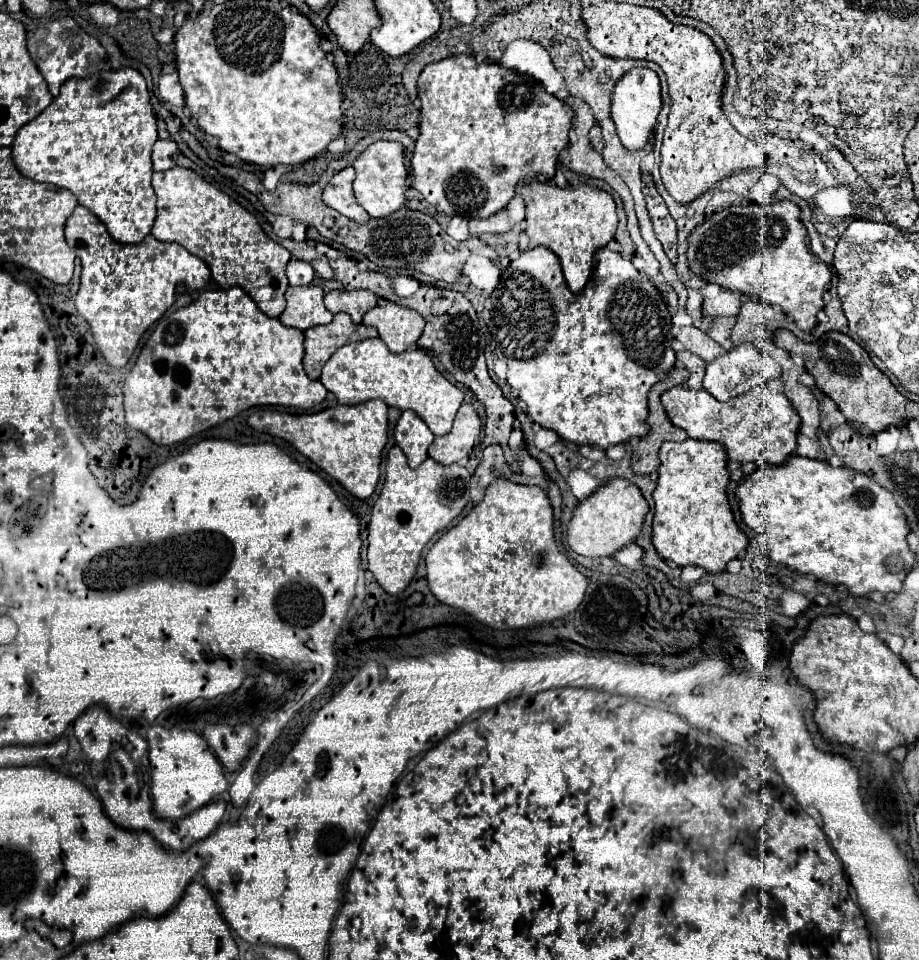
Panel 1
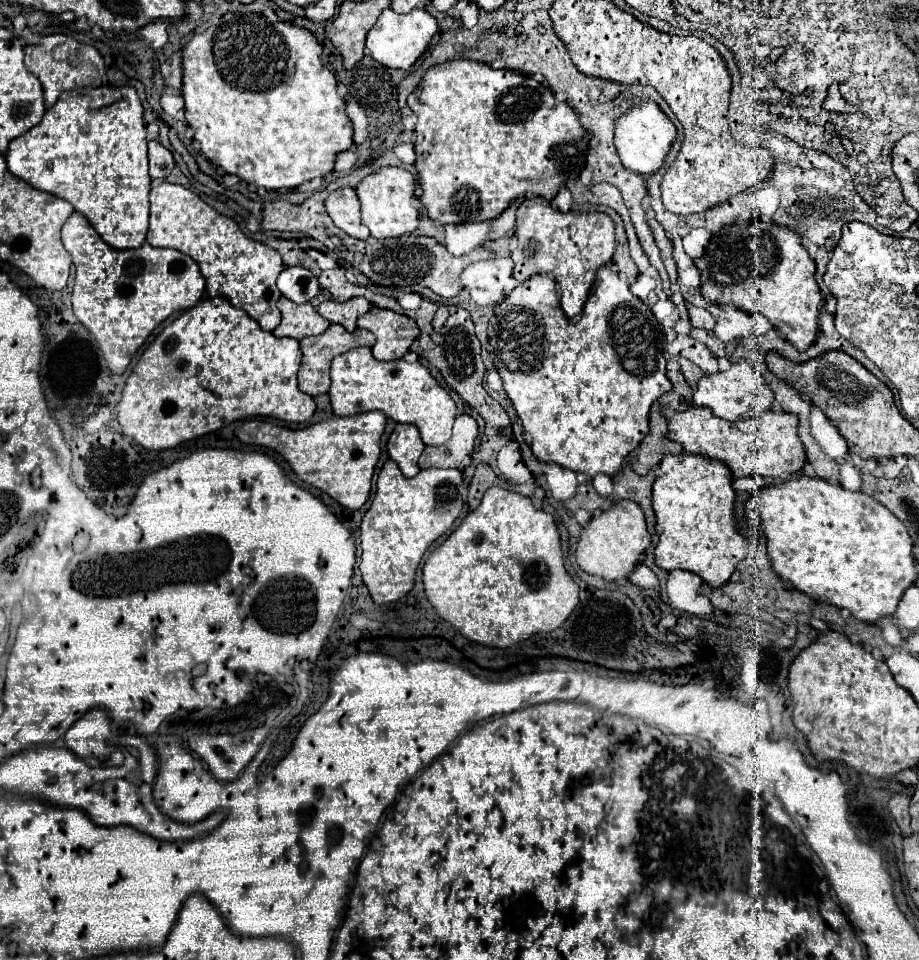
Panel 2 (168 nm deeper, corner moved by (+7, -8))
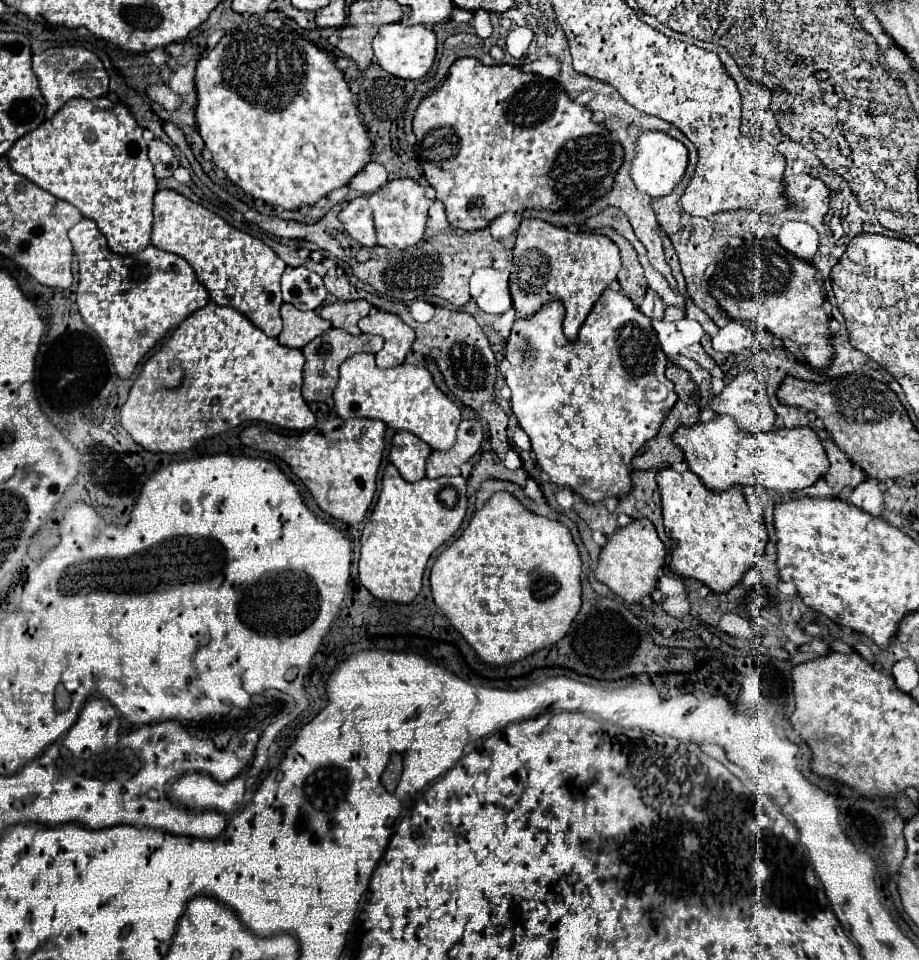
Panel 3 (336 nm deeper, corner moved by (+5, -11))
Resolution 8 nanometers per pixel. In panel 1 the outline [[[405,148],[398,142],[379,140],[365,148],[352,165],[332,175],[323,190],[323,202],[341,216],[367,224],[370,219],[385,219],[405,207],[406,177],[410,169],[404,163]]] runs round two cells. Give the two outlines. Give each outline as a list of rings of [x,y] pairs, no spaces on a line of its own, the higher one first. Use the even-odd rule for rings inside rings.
[[[379,140],[365,148],[352,164],[356,173],[353,183],[356,201],[371,219],[385,219],[405,207],[407,198],[404,192],[409,188],[406,186],[406,177],[410,174],[410,169],[406,168],[404,156],[405,148],[402,144]]]
[[[352,165],[333,174],[328,185],[324,187],[322,200],[333,211],[338,211],[341,216],[363,225],[367,224],[371,217],[356,201],[353,190],[355,176]]]

